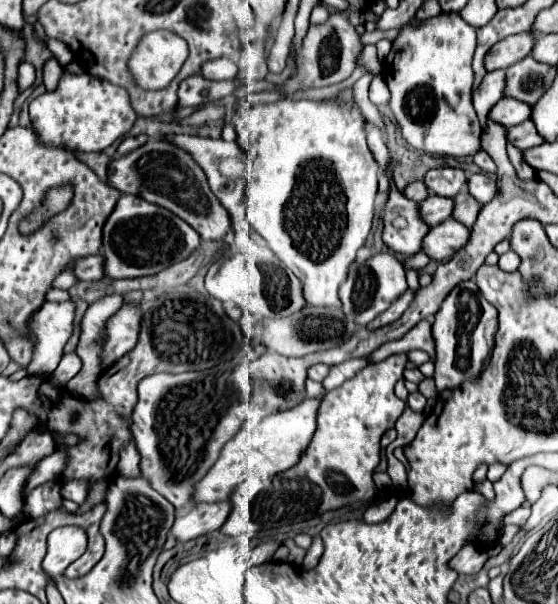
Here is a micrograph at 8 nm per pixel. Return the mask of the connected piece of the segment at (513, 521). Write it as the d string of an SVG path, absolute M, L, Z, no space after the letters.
M522 505L520 509L516 509L516 511L512 511L504 517L504 525L524 525L526 523L526 519L528 519L528 515L530 515L530 507L528 505Z

